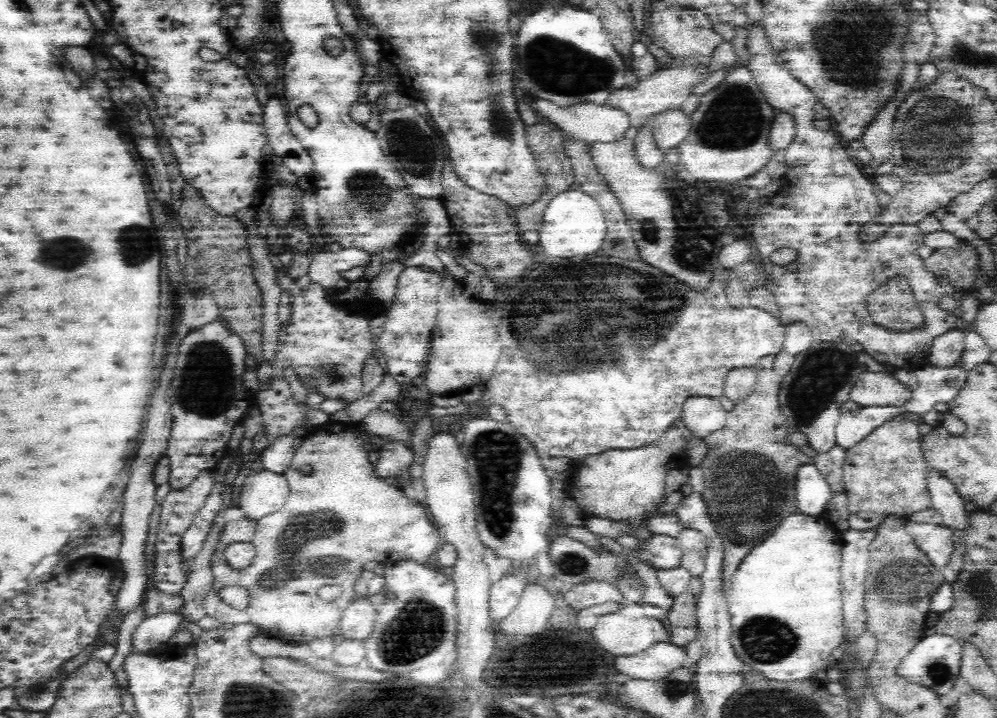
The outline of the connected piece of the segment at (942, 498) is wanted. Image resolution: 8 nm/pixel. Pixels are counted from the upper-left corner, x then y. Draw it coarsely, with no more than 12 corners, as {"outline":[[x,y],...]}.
{"outline":[[928,472],[932,508],[950,530],[966,532],[970,512],[940,472]]}

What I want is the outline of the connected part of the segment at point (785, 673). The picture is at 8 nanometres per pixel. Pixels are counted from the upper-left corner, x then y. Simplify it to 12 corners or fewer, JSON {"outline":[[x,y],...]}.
{"outline":[[788,516],[726,592],[752,670],[802,682],[844,644],[842,540]]}

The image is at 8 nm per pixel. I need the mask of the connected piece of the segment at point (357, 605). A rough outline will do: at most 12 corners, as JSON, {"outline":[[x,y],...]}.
{"outline":[[358,598],[344,612],[338,632],[346,640],[366,640],[376,608]]}

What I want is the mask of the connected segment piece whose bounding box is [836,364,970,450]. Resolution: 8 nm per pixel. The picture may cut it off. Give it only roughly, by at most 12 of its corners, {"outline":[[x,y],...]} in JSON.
{"outline":[[962,366],[914,370],[910,404],[868,406],[840,416],[836,444],[854,448],[902,414],[922,418],[964,390]]}

